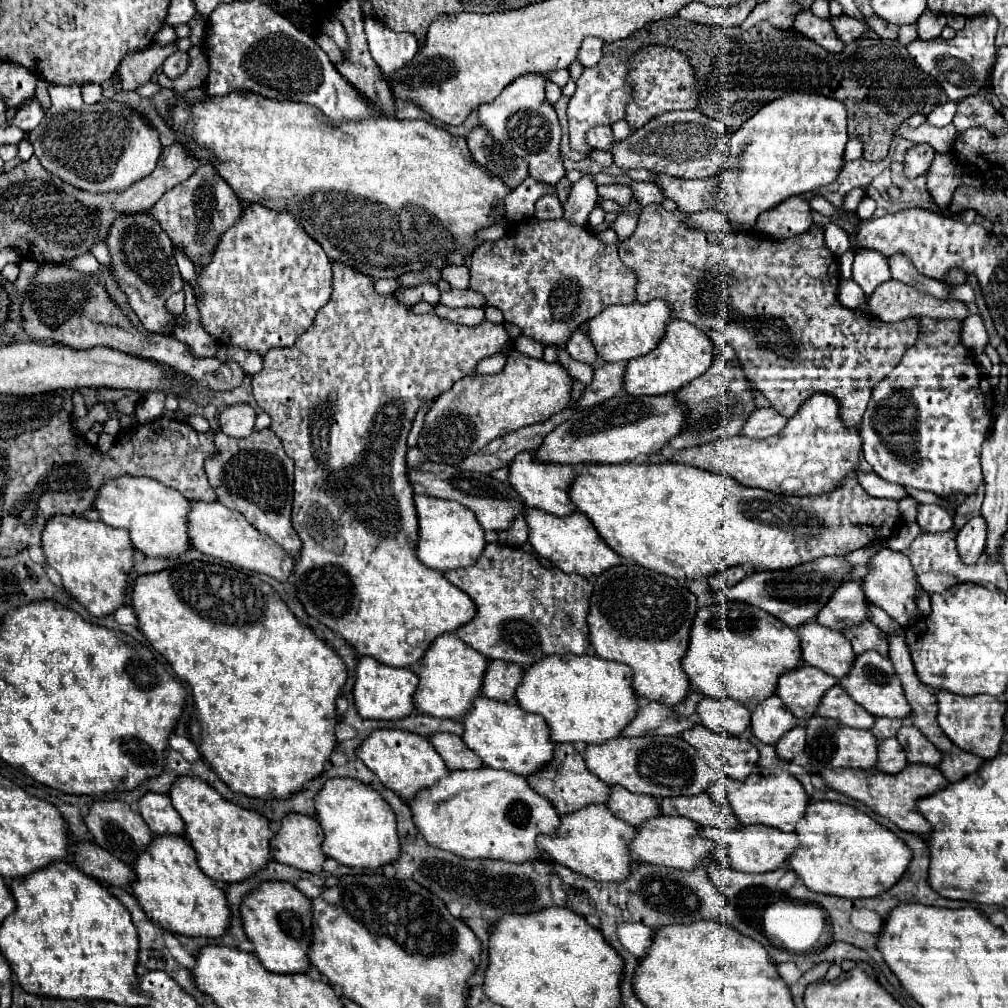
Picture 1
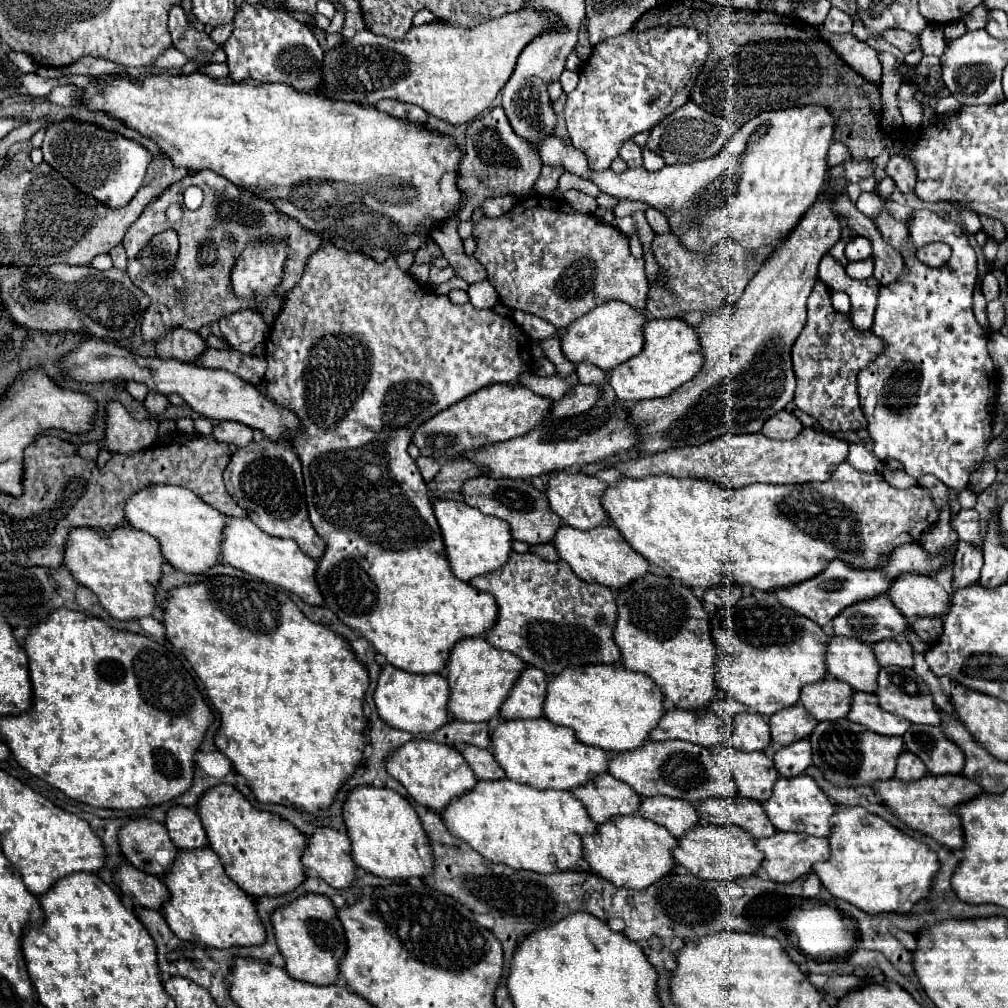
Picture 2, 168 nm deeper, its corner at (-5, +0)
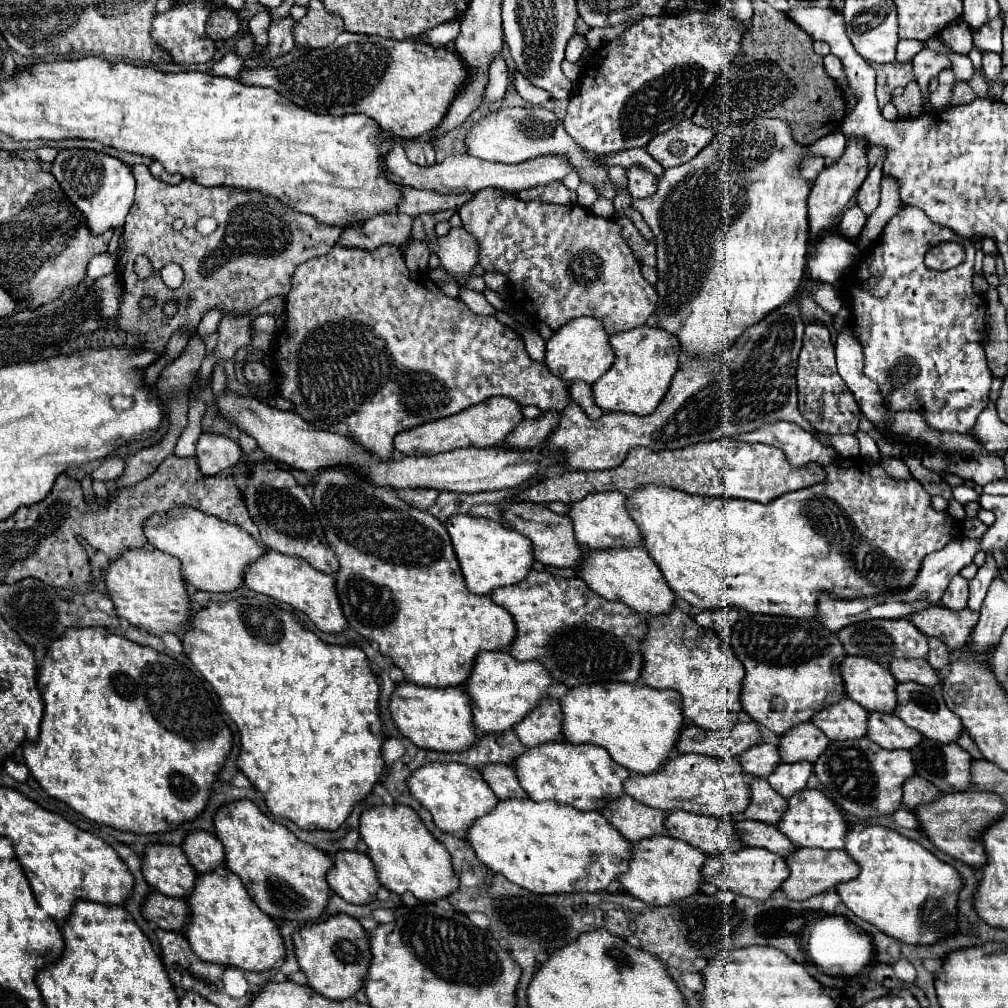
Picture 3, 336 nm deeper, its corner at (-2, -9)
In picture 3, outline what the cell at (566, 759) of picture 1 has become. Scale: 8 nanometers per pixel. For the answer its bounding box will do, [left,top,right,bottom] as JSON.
[599,795,665,841]

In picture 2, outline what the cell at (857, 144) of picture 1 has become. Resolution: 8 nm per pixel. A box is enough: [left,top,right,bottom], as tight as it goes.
[828,142,850,168]

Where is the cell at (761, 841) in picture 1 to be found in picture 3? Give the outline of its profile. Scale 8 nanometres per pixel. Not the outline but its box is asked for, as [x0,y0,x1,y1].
[781,847,859,901]

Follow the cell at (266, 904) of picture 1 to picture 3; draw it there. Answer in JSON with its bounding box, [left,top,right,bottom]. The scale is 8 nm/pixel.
[293,913,371,999]

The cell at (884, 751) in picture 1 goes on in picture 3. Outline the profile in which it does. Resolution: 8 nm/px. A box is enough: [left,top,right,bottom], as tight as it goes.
[903,775,939,809]

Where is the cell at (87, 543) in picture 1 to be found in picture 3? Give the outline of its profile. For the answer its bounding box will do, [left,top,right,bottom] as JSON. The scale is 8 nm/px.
[103,549,191,635]

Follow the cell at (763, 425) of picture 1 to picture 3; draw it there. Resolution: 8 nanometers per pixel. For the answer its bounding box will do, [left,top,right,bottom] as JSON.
[739,421,835,465]

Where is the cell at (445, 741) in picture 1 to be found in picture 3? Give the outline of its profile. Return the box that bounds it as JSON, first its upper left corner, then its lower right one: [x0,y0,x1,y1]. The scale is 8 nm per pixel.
[479,765,527,799]

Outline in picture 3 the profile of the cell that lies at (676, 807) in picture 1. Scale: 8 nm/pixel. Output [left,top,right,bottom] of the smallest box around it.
[735,819,795,857]

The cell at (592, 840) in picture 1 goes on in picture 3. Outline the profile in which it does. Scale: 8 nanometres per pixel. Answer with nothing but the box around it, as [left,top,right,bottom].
[619,835,707,905]

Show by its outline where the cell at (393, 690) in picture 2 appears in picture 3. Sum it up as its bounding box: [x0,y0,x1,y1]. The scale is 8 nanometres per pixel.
[389,681,477,751]

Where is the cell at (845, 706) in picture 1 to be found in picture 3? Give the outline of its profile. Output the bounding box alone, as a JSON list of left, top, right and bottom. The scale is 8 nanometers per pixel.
[867,713,921,749]

